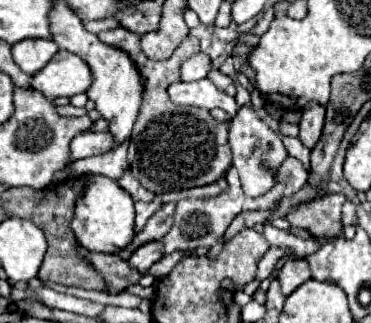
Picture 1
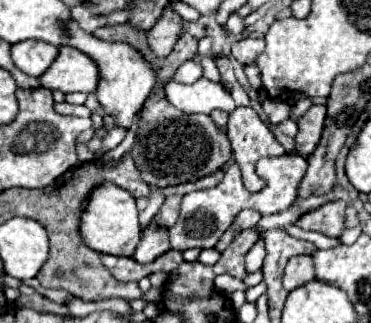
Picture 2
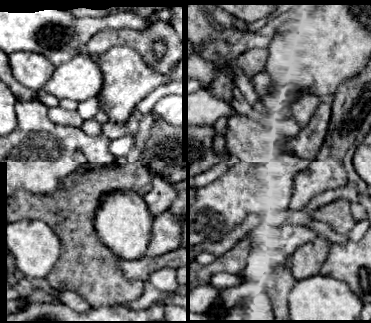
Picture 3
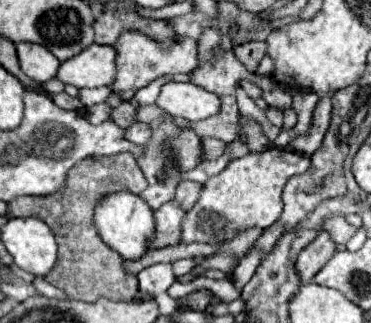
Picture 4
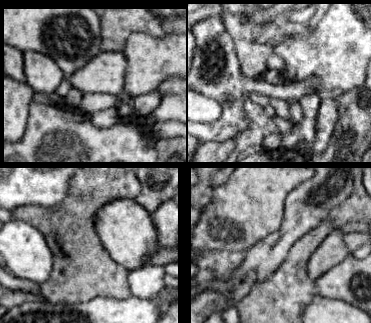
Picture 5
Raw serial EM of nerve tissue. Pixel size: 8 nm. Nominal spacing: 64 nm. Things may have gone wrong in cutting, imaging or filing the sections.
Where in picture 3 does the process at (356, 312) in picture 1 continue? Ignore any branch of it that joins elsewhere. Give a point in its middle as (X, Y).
(368, 267)

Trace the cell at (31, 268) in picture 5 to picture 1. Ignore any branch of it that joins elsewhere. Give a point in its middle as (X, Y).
(20, 246)

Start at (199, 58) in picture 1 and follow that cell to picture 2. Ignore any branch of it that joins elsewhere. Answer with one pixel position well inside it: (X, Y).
(190, 71)

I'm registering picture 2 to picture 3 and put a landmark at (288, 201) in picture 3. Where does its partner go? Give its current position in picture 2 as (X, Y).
(285, 209)

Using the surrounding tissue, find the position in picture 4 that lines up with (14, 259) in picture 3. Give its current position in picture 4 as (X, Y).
(8, 258)

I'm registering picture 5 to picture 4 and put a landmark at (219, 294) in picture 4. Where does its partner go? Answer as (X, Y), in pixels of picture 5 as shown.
(224, 300)

